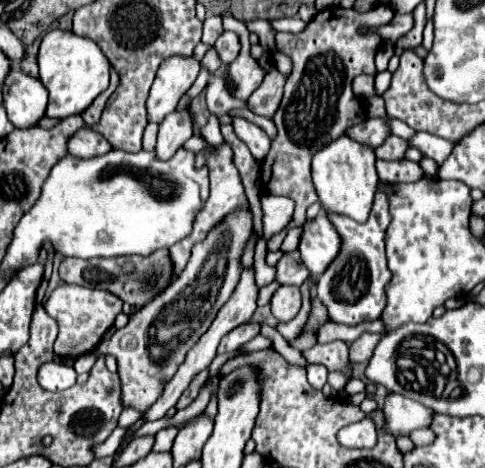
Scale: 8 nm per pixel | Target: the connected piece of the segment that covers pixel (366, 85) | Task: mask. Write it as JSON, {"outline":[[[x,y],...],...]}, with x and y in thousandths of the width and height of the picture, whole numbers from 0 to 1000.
{"outline":[[[738,160],[726,177],[726,194],[738,203],[738,207],[771,207],[775,194],[771,194],[771,165],[759,165],[759,160]]]}

